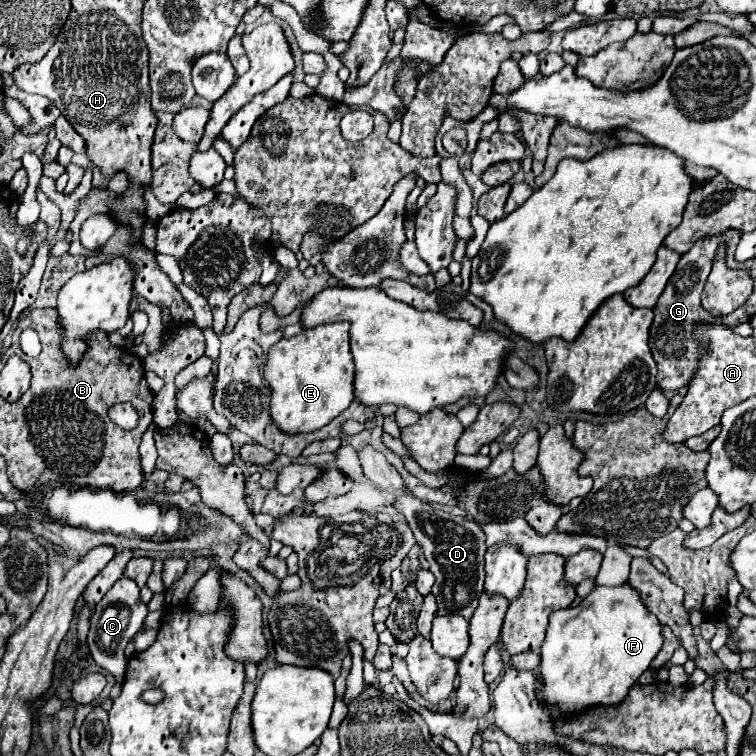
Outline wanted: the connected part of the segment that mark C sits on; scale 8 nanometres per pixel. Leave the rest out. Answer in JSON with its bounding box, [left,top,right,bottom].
[88,577,148,687]

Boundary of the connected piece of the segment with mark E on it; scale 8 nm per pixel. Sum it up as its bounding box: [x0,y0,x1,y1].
[262,321,354,435]

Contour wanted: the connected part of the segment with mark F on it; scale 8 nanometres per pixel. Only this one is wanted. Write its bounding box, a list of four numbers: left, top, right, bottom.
[538,583,662,719]

